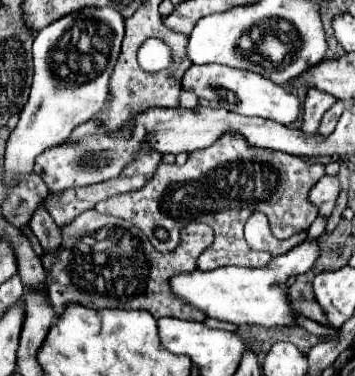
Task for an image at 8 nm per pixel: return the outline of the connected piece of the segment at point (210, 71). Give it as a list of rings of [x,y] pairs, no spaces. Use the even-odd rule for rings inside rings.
[[[218,63],[192,65],[182,77],[182,89],[192,91],[202,101],[218,103],[218,107],[224,107],[228,111],[272,119],[282,125],[290,125],[292,121],[298,119],[298,113],[300,113],[300,101],[292,93],[288,93],[284,87],[272,83],[270,79],[258,73],[228,67],[228,65],[218,65]]]

